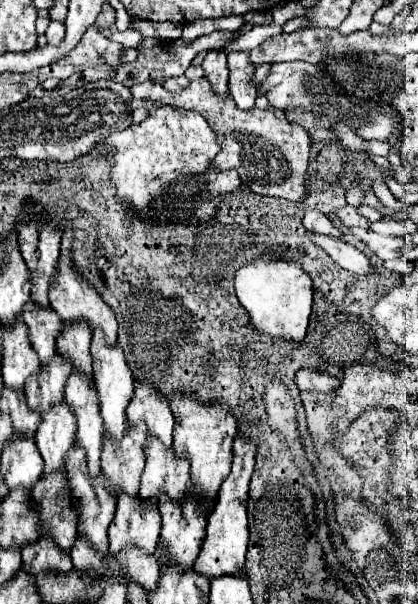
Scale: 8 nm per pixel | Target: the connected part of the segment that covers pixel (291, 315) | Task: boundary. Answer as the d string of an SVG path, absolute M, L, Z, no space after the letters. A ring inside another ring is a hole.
M263 256L261 260L243 266L235 274L235 292L259 332L273 340L303 342L311 314L313 288L311 278L301 270L299 264L269 260L267 256Z

